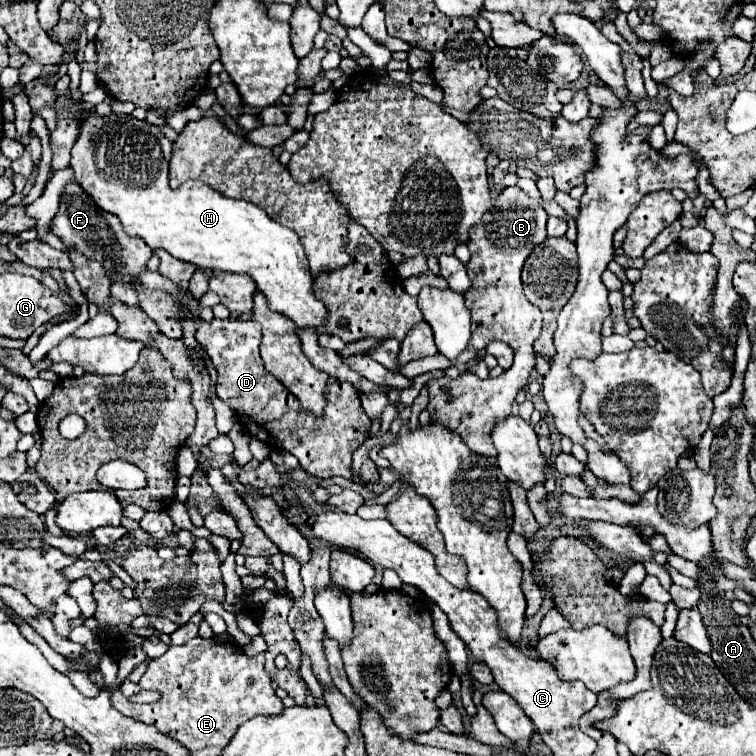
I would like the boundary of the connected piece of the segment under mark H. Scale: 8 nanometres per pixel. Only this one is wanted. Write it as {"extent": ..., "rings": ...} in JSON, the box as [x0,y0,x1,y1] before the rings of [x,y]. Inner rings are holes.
{"extent":[71,111,327,329],"rings":[[[95,111],[81,125],[81,133],[77,143],[71,149],[71,167],[75,171],[75,181],[93,197],[93,201],[107,213],[113,213],[123,223],[129,235],[141,237],[151,249],[165,249],[179,261],[191,263],[201,269],[225,271],[225,273],[245,273],[249,275],[257,289],[263,291],[269,309],[289,317],[299,329],[309,327],[317,329],[327,323],[327,307],[323,301],[315,297],[313,289],[313,275],[309,271],[309,263],[305,259],[299,235],[283,227],[281,223],[273,221],[261,207],[231,199],[221,195],[219,191],[211,189],[199,181],[185,181],[181,187],[171,189],[167,179],[169,159],[171,159],[173,143],[159,131],[159,127],[139,121],[131,115],[117,115],[111,113],[109,117],[99,117]]]}

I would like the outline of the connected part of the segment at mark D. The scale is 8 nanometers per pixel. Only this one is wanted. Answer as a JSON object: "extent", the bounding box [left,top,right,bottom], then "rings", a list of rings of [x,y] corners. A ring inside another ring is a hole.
{"extent":[195,317,371,483],"rings":[[[233,317],[213,319],[209,323],[195,319],[195,323],[195,339],[207,349],[207,355],[211,357],[219,373],[217,395],[237,413],[237,421],[251,437],[269,443],[269,447],[295,455],[299,459],[299,465],[313,477],[329,479],[341,475],[357,483],[361,481],[351,469],[351,457],[369,437],[371,419],[365,415],[359,393],[351,383],[329,383],[329,395],[323,415],[315,417],[311,411],[305,411],[301,407],[295,395],[291,395],[273,375],[265,371],[259,355],[259,323],[237,321]]]}

